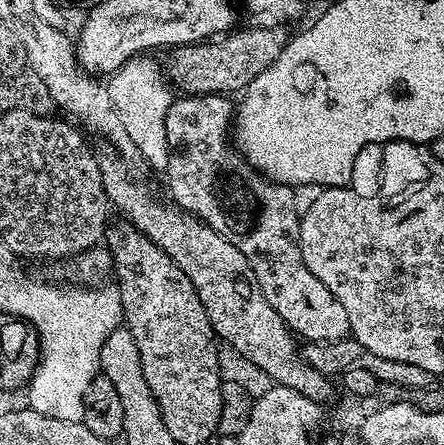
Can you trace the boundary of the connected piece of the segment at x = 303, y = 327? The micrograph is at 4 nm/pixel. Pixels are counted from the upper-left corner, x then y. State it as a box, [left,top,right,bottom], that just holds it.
[164,95,350,344]

